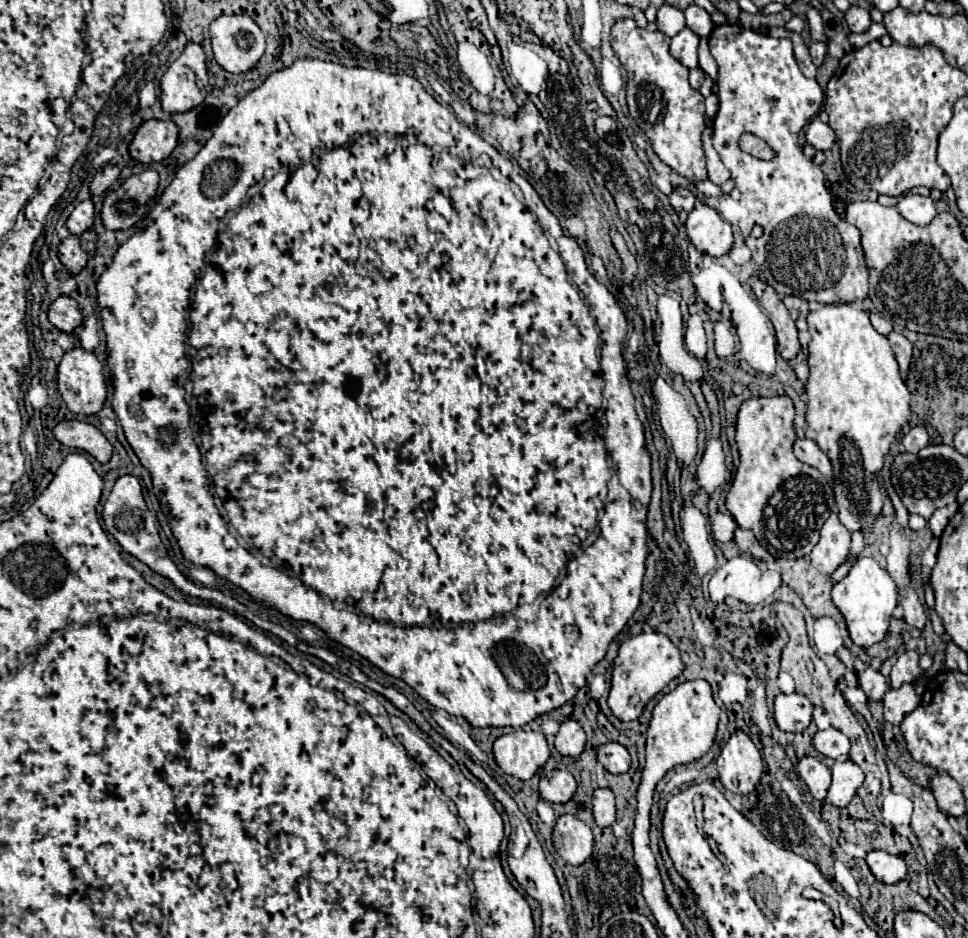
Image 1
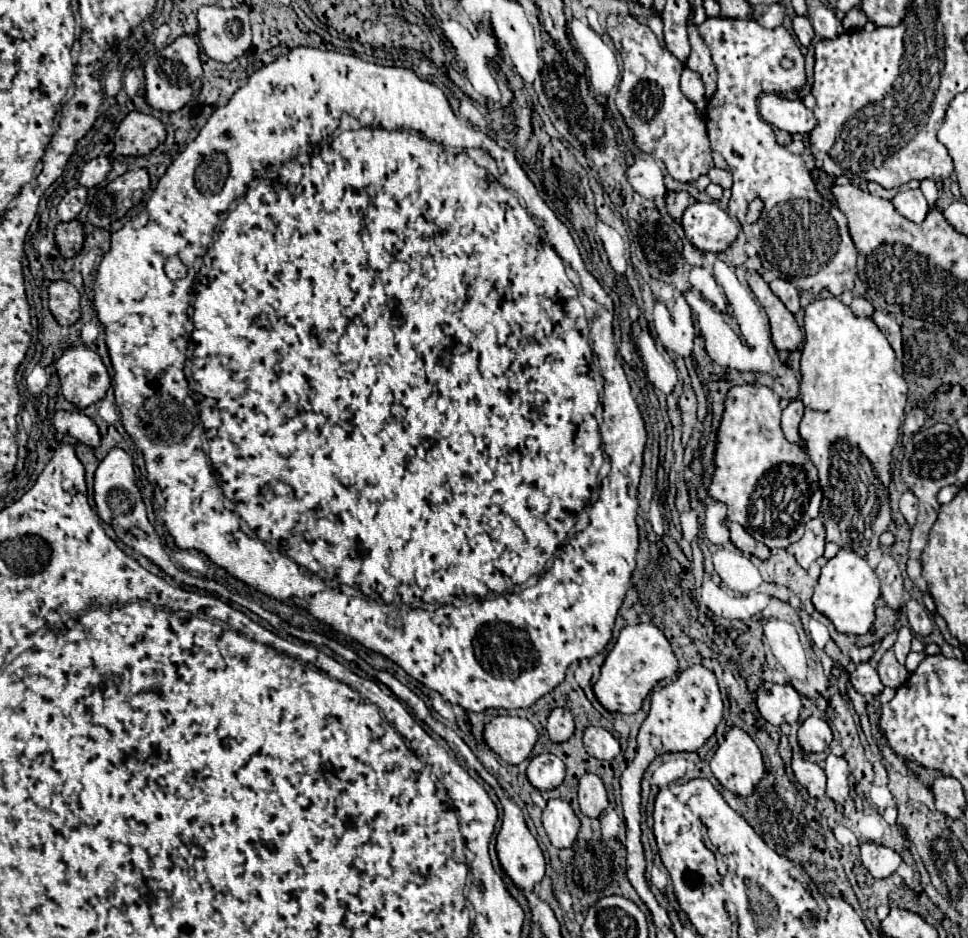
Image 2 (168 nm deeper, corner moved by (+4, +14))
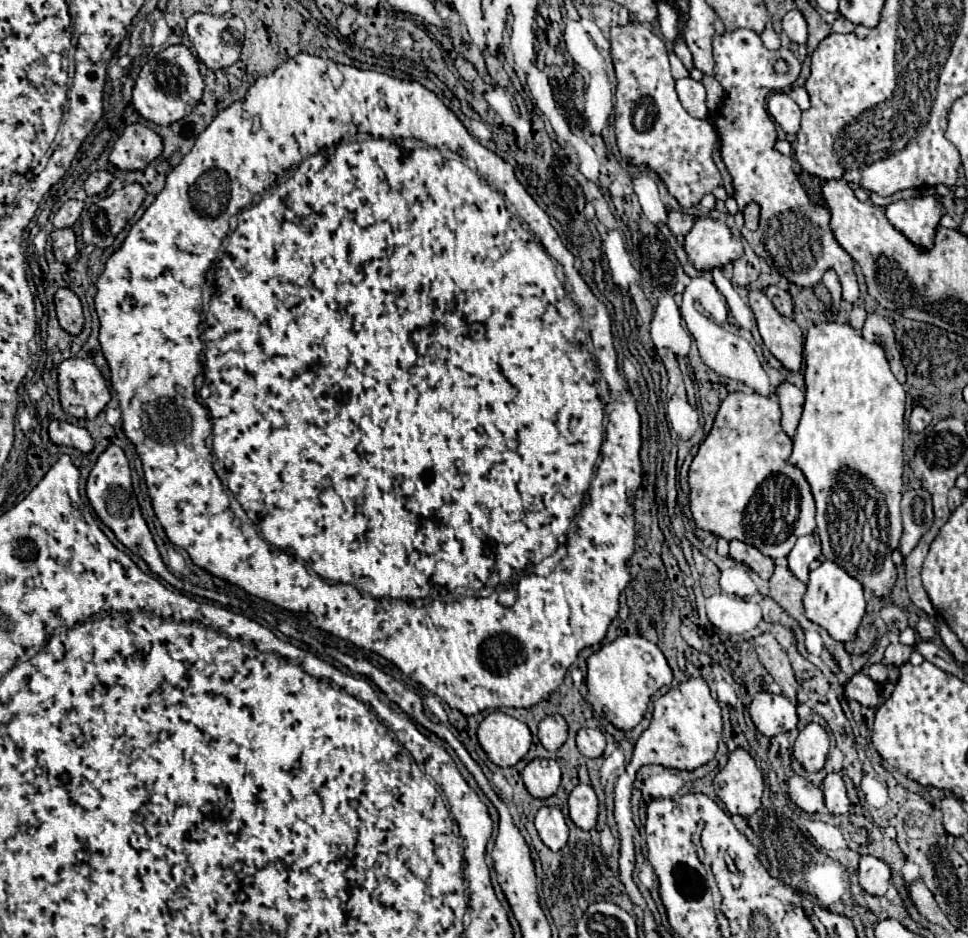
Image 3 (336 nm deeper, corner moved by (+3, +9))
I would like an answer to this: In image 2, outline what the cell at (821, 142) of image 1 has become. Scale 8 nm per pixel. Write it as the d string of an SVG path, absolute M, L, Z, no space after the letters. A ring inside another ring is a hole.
M766 94L760 98L760 114L766 122L790 134L810 134L810 130L818 124L814 112L808 110L802 100L786 100L776 94Z

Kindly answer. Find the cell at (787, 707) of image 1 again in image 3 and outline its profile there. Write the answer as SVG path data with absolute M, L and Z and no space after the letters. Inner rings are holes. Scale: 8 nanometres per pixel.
M767 691L757 693L751 701L749 715L757 731L765 737L775 737L797 729L795 705L785 695L771 695Z

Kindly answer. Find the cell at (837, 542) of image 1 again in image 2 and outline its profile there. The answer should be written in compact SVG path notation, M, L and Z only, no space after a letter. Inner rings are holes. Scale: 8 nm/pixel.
M812 518L806 524L804 536L794 544L794 556L802 568L808 568L824 554L826 544L826 526L822 526L822 518Z

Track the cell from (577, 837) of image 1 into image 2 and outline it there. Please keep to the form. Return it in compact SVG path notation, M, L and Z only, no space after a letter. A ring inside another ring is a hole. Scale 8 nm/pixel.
M548 800L542 814L546 836L556 848L570 848L580 832L580 818L564 800Z

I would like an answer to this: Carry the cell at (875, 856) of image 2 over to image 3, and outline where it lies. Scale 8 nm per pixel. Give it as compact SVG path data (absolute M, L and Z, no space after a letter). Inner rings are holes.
M865 855L859 861L857 877L859 877L859 885L863 887L865 893L881 897L887 893L887 887L891 881L891 869L887 863L879 861L877 857Z

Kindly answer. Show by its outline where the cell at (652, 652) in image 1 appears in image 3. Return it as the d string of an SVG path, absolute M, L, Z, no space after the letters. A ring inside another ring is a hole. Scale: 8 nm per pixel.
M623 635L587 657L587 703L599 707L603 717L621 731L631 731L643 721L649 699L673 679L671 667L659 647L641 635Z

